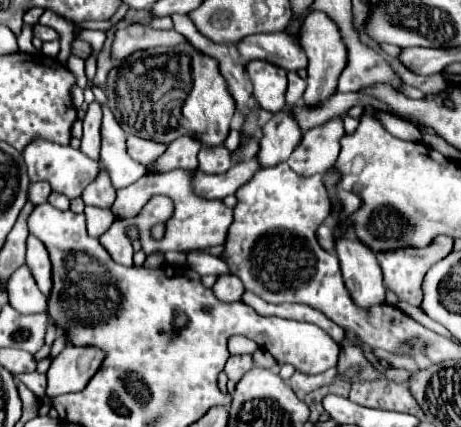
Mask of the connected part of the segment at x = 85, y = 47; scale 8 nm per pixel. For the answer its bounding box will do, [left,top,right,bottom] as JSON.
[71,39,91,59]

